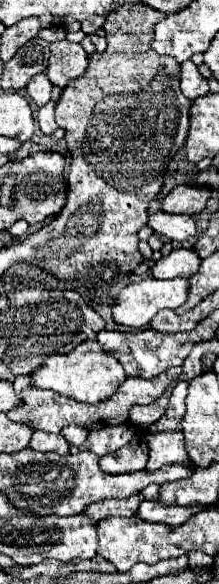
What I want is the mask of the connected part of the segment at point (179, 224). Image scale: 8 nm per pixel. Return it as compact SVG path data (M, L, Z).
M165 211L149 213L147 225L157 233L171 241L185 241L193 235L197 235L197 227L191 215L171 215Z

